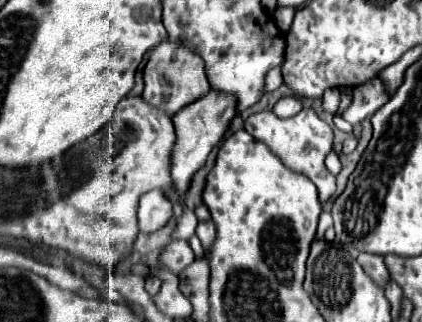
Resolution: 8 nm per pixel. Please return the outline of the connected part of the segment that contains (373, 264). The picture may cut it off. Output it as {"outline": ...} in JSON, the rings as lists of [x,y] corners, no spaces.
{"outline":[[[361,253],[359,255],[359,263],[363,267],[363,271],[367,271],[367,275],[379,285],[379,287],[385,287],[385,283],[391,279],[389,273],[387,273],[387,267],[385,267],[385,257],[381,255],[373,255],[373,253]]]}

